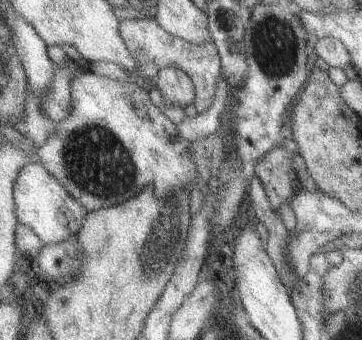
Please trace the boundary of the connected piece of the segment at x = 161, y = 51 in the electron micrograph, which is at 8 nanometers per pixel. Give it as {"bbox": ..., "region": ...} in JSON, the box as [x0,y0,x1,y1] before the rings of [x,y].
{"bbox":[120,16,224,113],"region":[[[156,16],[143,19],[124,19],[121,21],[120,30],[128,50],[140,64],[156,63],[160,68],[178,67],[188,74],[197,88],[197,97],[194,102],[197,109],[200,113],[209,109],[214,102],[220,77],[224,74],[221,56],[214,42],[197,45],[183,38],[175,37],[160,26]]]}

